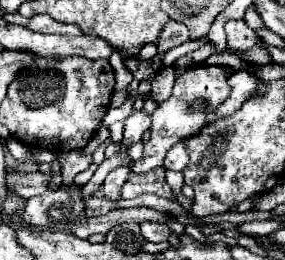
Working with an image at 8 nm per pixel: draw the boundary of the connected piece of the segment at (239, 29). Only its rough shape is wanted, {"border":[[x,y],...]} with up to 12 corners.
{"border":[[243,20],[225,24],[227,46],[239,52],[261,42]]}

